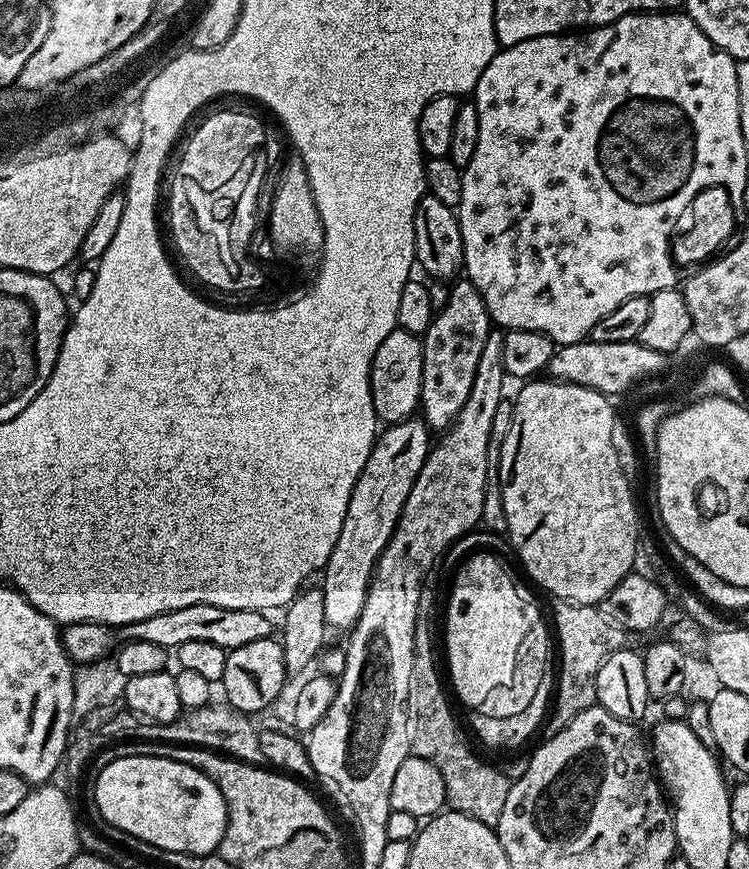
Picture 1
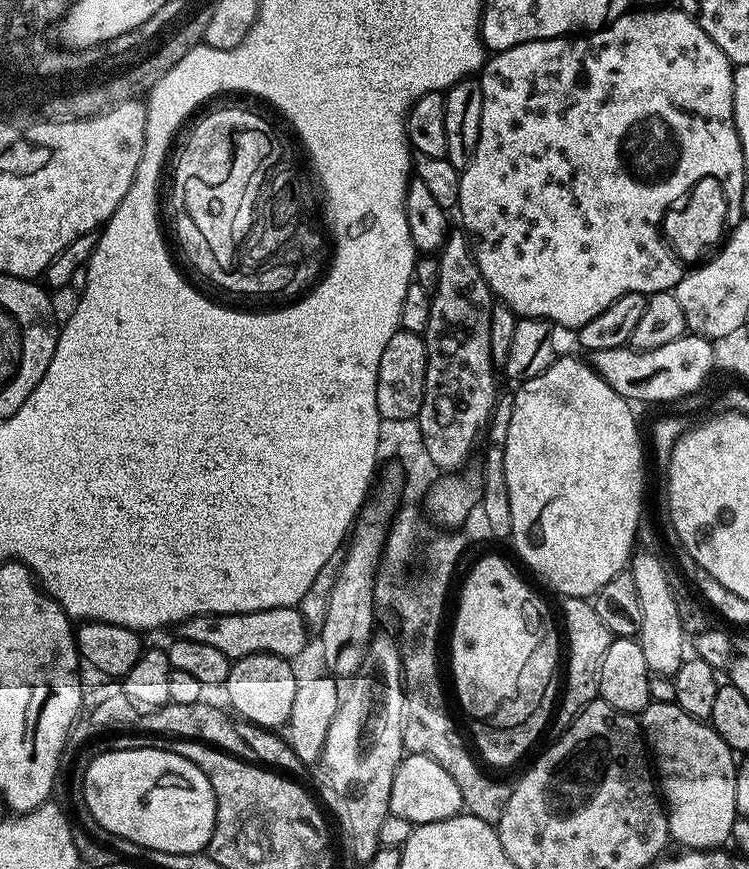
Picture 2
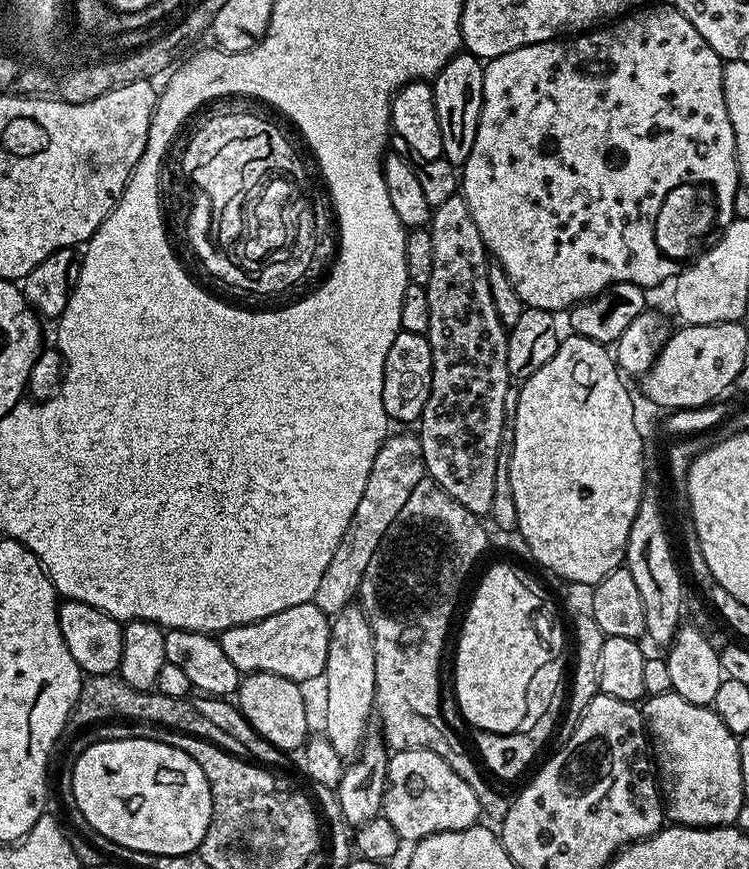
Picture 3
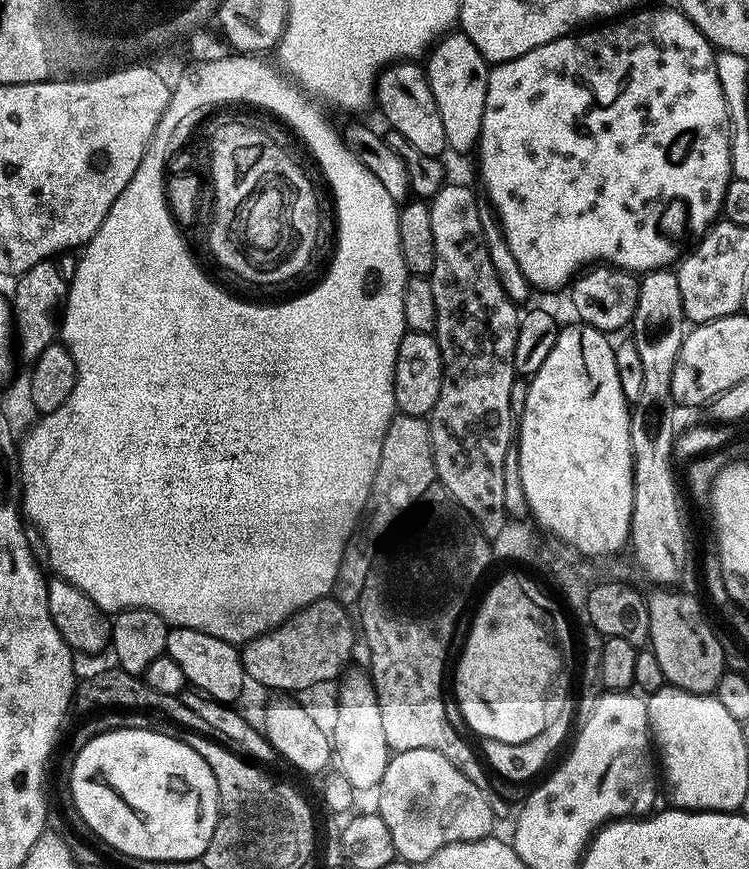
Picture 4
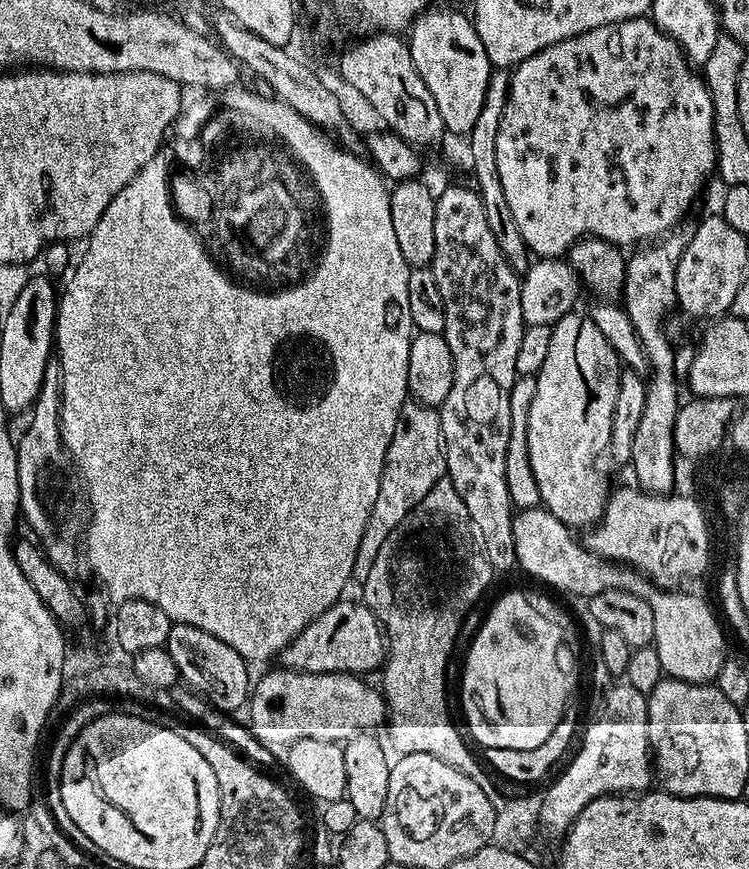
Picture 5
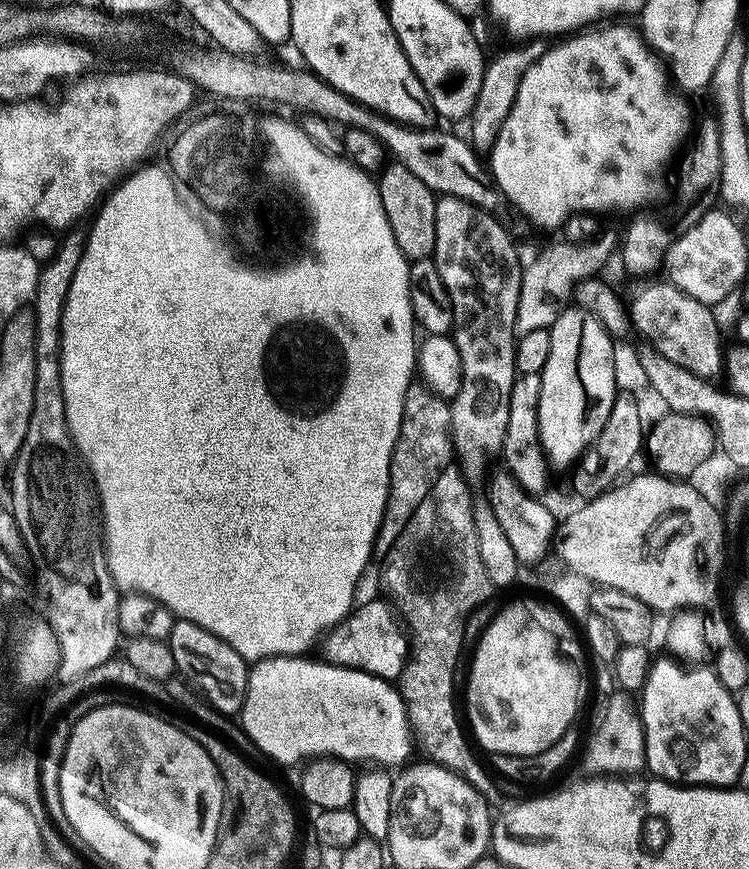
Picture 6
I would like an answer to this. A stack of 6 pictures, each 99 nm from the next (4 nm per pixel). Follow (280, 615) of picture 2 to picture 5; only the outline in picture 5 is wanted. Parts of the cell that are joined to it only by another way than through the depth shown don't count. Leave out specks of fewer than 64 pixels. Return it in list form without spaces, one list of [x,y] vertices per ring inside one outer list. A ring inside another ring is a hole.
[[[341,598],[322,614],[314,617],[278,654],[279,667],[289,672],[338,672],[341,674],[365,674],[381,667],[386,659],[386,637],[375,614],[363,602],[356,604],[349,598]]]

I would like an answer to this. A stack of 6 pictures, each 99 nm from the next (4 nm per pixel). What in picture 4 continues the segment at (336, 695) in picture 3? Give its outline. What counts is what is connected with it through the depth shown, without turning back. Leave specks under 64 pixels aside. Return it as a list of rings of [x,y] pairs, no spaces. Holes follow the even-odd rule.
[[[351,672],[339,681],[337,717],[330,731],[334,768],[356,790],[376,790],[382,782],[382,774],[386,774],[390,759],[386,734],[382,730],[382,710],[378,710],[378,698],[371,679],[365,673],[363,676],[360,672]]]

